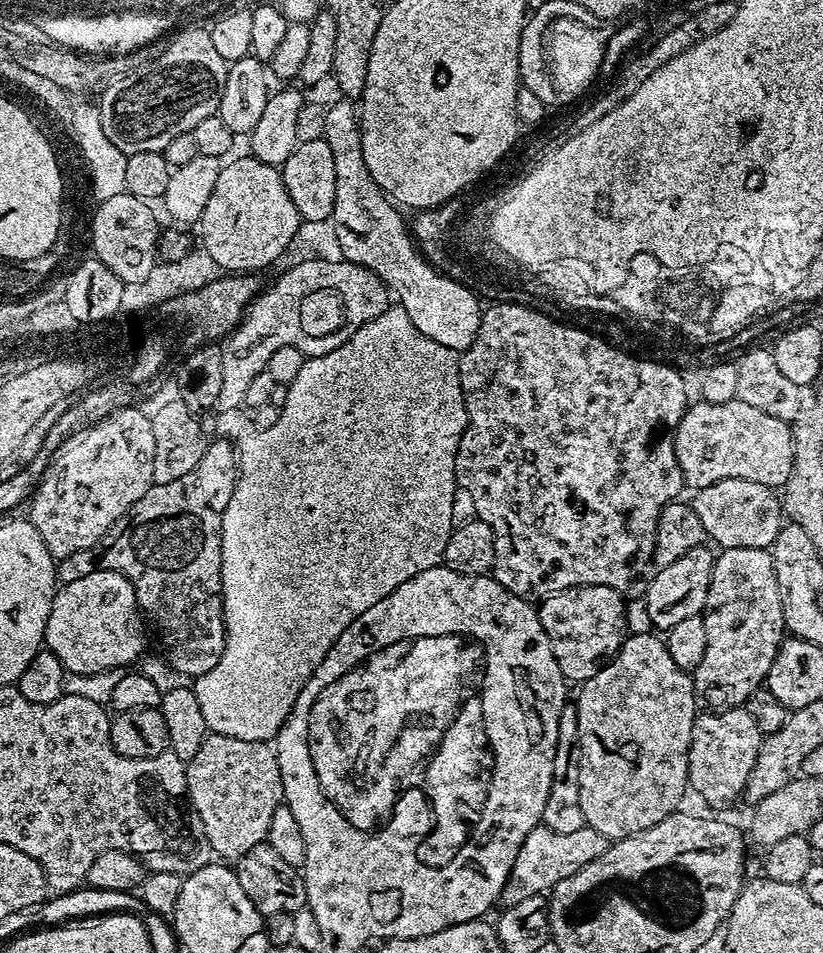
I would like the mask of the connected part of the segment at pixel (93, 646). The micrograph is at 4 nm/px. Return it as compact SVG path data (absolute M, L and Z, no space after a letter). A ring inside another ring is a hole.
M98 570L86 574L86 578L74 578L74 582L60 584L50 606L50 618L46 622L44 644L47 651L53 652L62 662L65 673L76 676L96 676L111 668L124 670L144 652L145 617L136 600L134 586L120 572Z

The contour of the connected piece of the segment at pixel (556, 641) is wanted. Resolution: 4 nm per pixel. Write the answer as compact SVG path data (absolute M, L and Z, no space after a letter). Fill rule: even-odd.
M589 584L556 592L539 601L542 630L546 630L546 638L550 638L550 650L554 650L558 670L562 670L565 681L583 682L594 678L598 670L619 654L628 632L625 603L625 597L618 590Z

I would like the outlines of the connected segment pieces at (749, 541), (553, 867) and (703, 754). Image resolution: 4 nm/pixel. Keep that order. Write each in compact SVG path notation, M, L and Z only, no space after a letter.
M726 478L699 489L695 496L692 508L713 545L720 544L721 549L771 549L774 538L778 538L782 527L782 500L773 489L758 482L746 482L746 478Z
M543 826L535 828L526 838L526 842L522 842L522 850L518 850L518 858L514 858L510 878L506 878L506 886L502 886L499 907L506 909L510 906L518 906L518 902L526 902L526 898L551 893L553 886L562 882L562 878L570 878L570 874L578 874L578 870L594 862L594 858L602 858L609 843L607 836L598 834L598 830L587 826L574 834L554 834L554 830Z
M728 706L725 712L697 715L688 747L688 782L708 804L728 804L741 799L746 778L754 770L762 733L754 726L754 718L742 706Z

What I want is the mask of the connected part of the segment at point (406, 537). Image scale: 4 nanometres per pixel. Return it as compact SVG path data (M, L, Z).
M390 306L385 312L378 314L378 318L363 324L349 340L342 342L342 346L338 346L338 350L330 350L330 354L307 357L302 370L298 370L298 378L294 378L294 382L287 385L285 392L288 393L284 396L284 402L282 401L279 405L280 417L278 422L271 426L270 430L262 430L261 432L248 430L248 433L241 438L240 444L238 440L236 485L234 486L234 494L230 494L230 502L226 506L222 526L220 527L220 537L222 538L222 566L220 567L222 590L220 593L224 596L224 658L222 661L222 673L224 672L224 728L222 728L222 732L225 736L265 742L271 741L278 735L280 727L287 722L288 715L292 712L298 694L306 686L309 678L318 670L318 666L326 658L326 654L332 649L334 642L338 642L342 630L346 630L346 626L350 626L350 622L354 622L354 618L358 618L363 612L370 610L370 606L374 606L374 602L382 602L382 598L386 598L386 594L390 594L395 588L402 586L402 582L414 578L414 574L422 574L422 570L441 567L446 542L450 542L450 534L454 527L452 515L456 512L456 496L458 497L454 458L458 454L458 446L464 433L464 427L468 425L468 415L466 414L464 395L460 385L460 357L458 353L442 346L442 342L434 342L434 338L426 338L426 334L422 334L422 330L418 330L418 326L414 326L414 322L410 322L410 314L406 314L406 310L399 306Z

